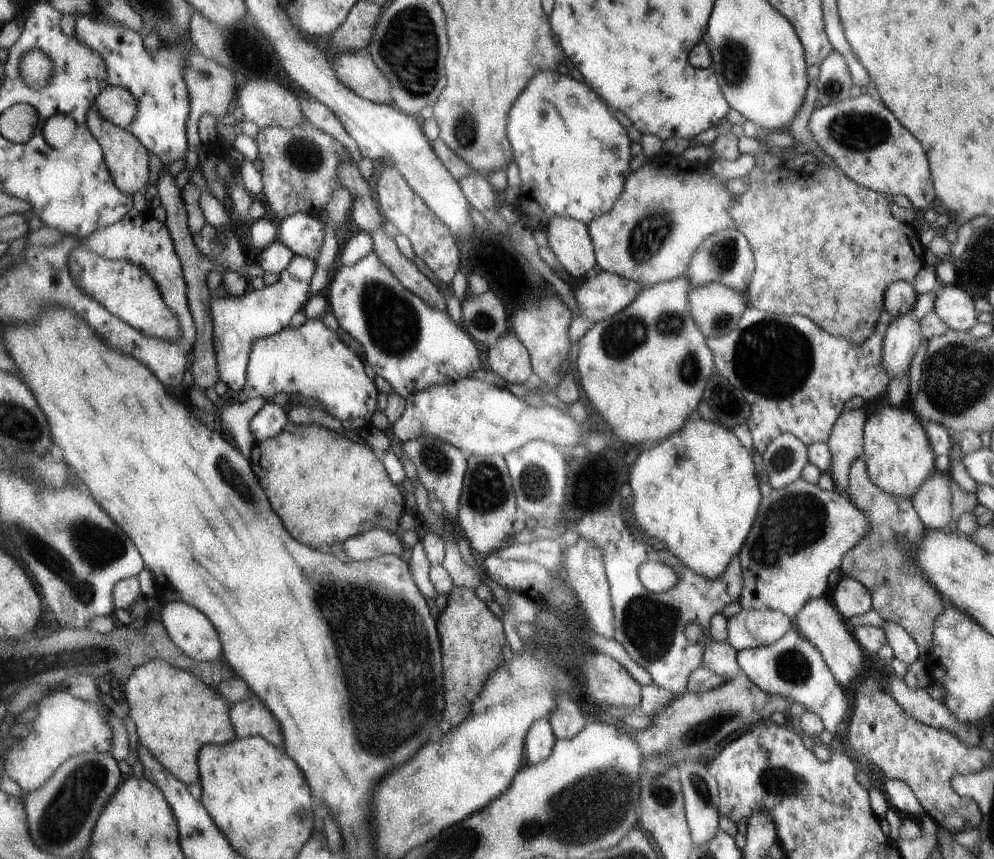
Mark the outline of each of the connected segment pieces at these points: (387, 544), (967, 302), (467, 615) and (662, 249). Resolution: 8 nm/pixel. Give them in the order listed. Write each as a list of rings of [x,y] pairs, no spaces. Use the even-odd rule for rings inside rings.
[[[374,529],[348,539],[345,552],[354,561],[367,561],[386,555],[406,556],[406,545],[396,533]]]
[[[946,285],[937,294],[933,311],[950,329],[966,331],[978,323],[974,301],[966,289],[958,285]]]
[[[456,585],[448,598],[448,605],[439,617],[439,629],[443,638],[444,668],[446,670],[447,707],[444,716],[450,720],[454,728],[458,728],[468,720],[473,713],[473,704],[484,694],[487,683],[495,673],[505,664],[509,656],[506,640],[507,629],[503,619],[498,618],[486,601],[480,600],[476,589]]]
[[[666,152],[649,160],[631,174],[615,207],[589,224],[595,240],[597,259],[603,270],[620,274],[630,280],[639,280],[648,287],[688,275],[694,255],[707,236],[737,228],[731,217],[731,206],[735,203],[736,195],[726,189],[725,182],[727,181],[709,171],[709,161],[687,162],[680,155]]]

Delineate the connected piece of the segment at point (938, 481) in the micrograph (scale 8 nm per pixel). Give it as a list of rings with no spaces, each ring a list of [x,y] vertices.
[[[940,470],[928,477],[910,499],[925,527],[935,531],[949,528],[953,511],[951,480]]]

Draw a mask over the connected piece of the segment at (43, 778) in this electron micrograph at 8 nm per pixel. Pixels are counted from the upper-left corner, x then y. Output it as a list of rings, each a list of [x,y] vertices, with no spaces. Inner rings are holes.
[[[61,688],[50,689],[48,694],[38,704],[40,718],[36,722],[34,732],[28,738],[19,738],[19,746],[15,747],[11,754],[6,758],[6,768],[10,776],[16,782],[22,784],[26,794],[40,790],[49,780],[63,767],[71,758],[81,755],[82,753],[110,753],[114,747],[115,729],[111,727],[111,714],[109,702],[103,702],[102,705],[95,705],[91,702],[82,700],[68,689]]]

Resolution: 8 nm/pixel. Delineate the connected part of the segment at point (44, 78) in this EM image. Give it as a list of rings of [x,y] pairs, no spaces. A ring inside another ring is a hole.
[[[30,50],[22,56],[20,76],[34,89],[44,89],[51,83],[55,66],[42,50]]]

